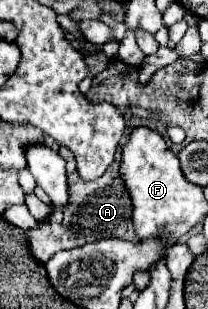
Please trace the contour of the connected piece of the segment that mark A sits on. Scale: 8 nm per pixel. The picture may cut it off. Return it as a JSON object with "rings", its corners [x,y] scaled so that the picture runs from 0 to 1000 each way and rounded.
{"rings":[[[288,472],[279,492],[317,518],[317,544],[327,544],[327,621],[337,621],[327,667],[308,680],[260,667],[250,706],[231,706],[231,718],[192,718],[173,744],[125,744],[154,835],[173,828],[173,848],[212,848],[212,854],[288,809],[346,809],[346,803],[375,803],[375,796],[404,796],[423,783],[462,783],[490,770],[587,770],[606,757],[606,731],[635,699],[625,634],[567,570],[577,505],[548,511],[548,524],[519,537],[490,576],[404,589],[365,557],[346,492],[308,472]]]}

